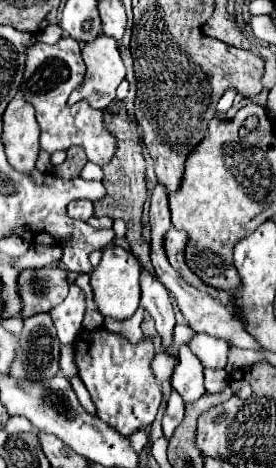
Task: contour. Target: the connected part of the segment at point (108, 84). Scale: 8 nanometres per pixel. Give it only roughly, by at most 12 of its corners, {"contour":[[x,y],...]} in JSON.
{"contour":[[107,35],[83,45],[81,99],[107,109],[125,79],[117,41]]}

